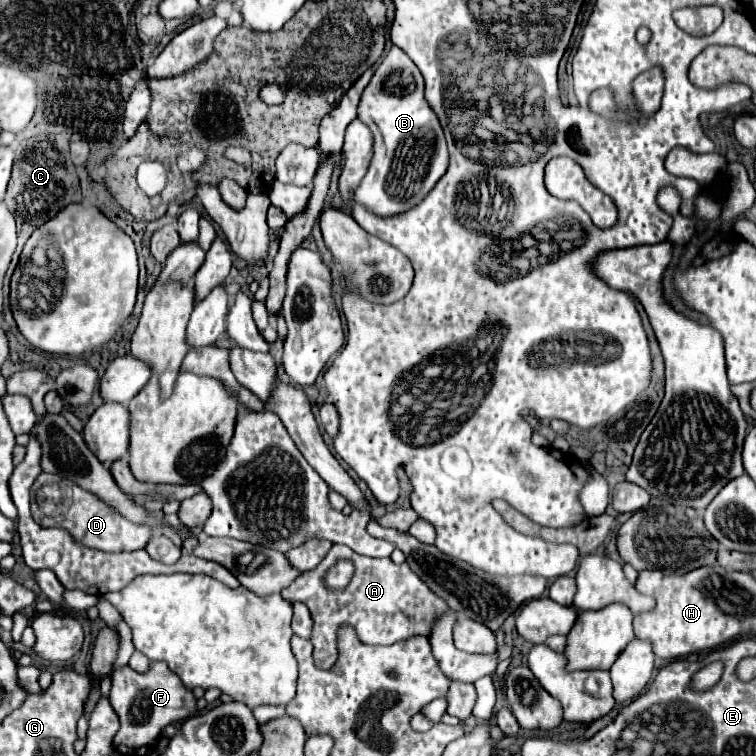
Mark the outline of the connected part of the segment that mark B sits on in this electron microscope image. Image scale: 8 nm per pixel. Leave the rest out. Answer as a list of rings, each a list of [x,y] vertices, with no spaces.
[[[393,46],[389,54],[383,58],[383,62],[379,64],[379,68],[375,70],[371,82],[363,90],[357,116],[373,134],[373,158],[353,200],[357,204],[361,202],[365,208],[369,208],[369,212],[377,216],[395,216],[395,214],[407,212],[409,208],[415,208],[431,192],[431,188],[439,182],[439,178],[447,172],[449,156],[447,156],[443,128],[435,112],[431,110],[429,102],[425,100],[423,76],[419,68],[413,64],[413,60],[401,48]]]

